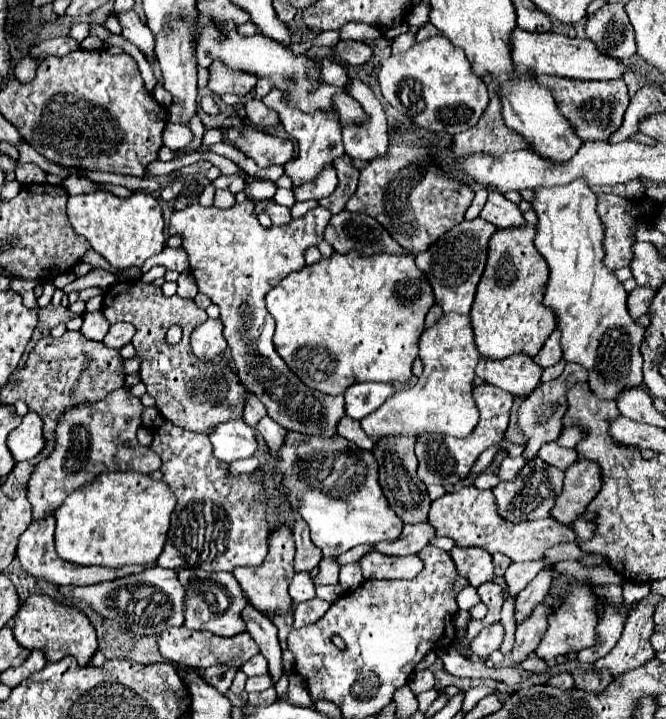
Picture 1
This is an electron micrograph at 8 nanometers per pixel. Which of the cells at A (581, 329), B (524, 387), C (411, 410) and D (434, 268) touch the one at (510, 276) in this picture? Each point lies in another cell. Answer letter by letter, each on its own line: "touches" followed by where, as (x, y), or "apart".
A: touches (548, 277)
B: touches (506, 357)
C: touches (473, 336)
D: touches (482, 272)

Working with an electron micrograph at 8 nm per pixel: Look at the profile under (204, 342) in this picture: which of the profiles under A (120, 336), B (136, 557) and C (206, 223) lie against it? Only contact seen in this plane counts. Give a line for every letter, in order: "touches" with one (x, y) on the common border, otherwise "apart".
A: apart
B: apart
C: touches (223, 335)

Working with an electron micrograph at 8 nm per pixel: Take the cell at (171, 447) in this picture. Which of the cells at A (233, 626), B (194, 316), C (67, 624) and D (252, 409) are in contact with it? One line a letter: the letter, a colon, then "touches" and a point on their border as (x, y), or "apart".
A: touches (206, 570)
B: touches (185, 429)
C: apart
D: apart

